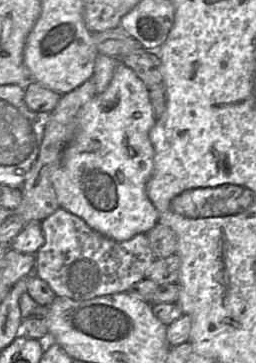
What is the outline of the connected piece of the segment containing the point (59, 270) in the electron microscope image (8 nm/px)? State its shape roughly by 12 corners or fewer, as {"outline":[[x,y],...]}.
{"outline":[[63,208],[43,220],[34,274],[57,297],[127,292],[156,260]]}

